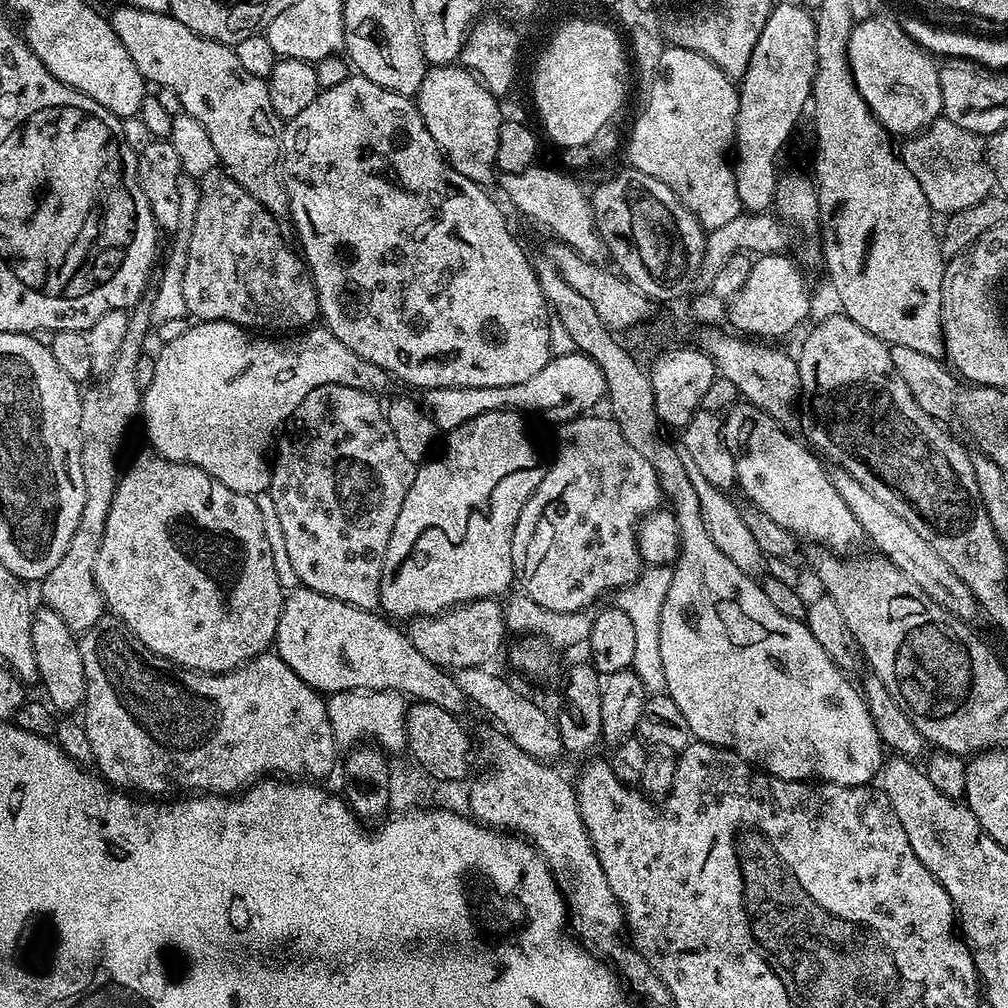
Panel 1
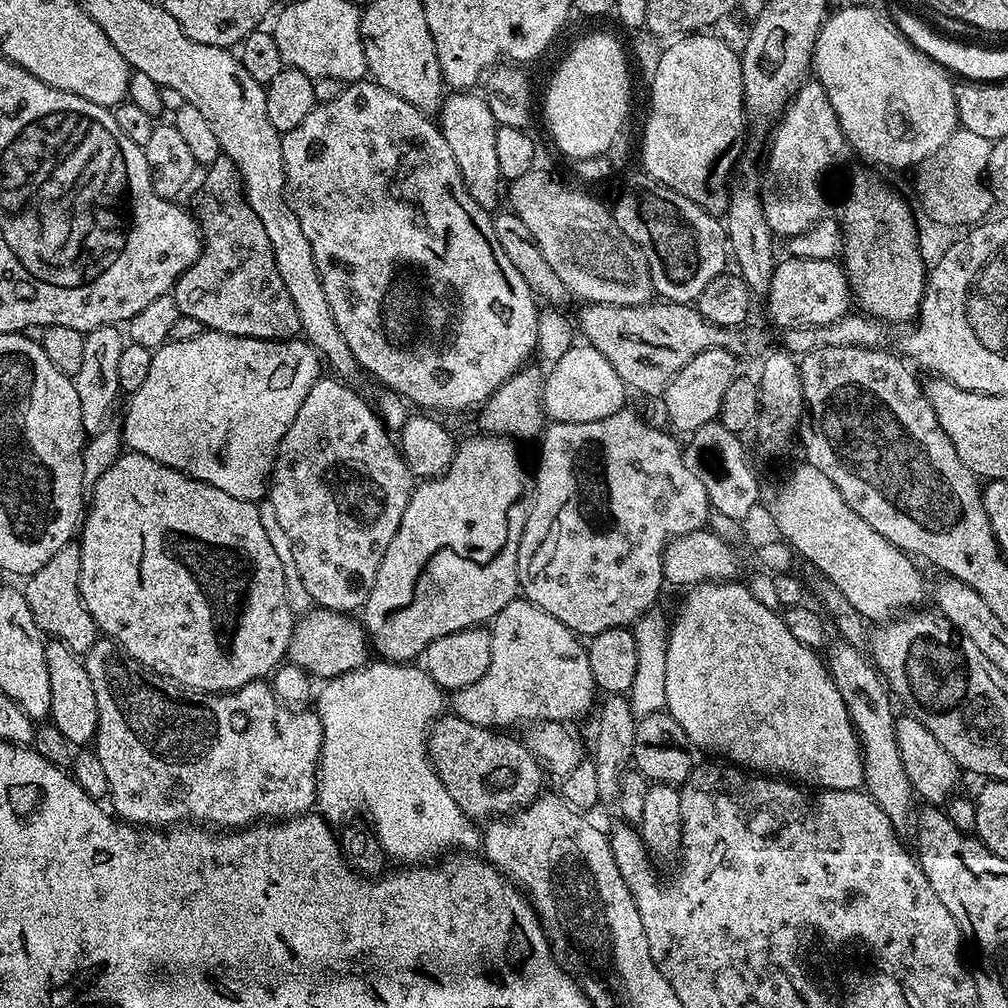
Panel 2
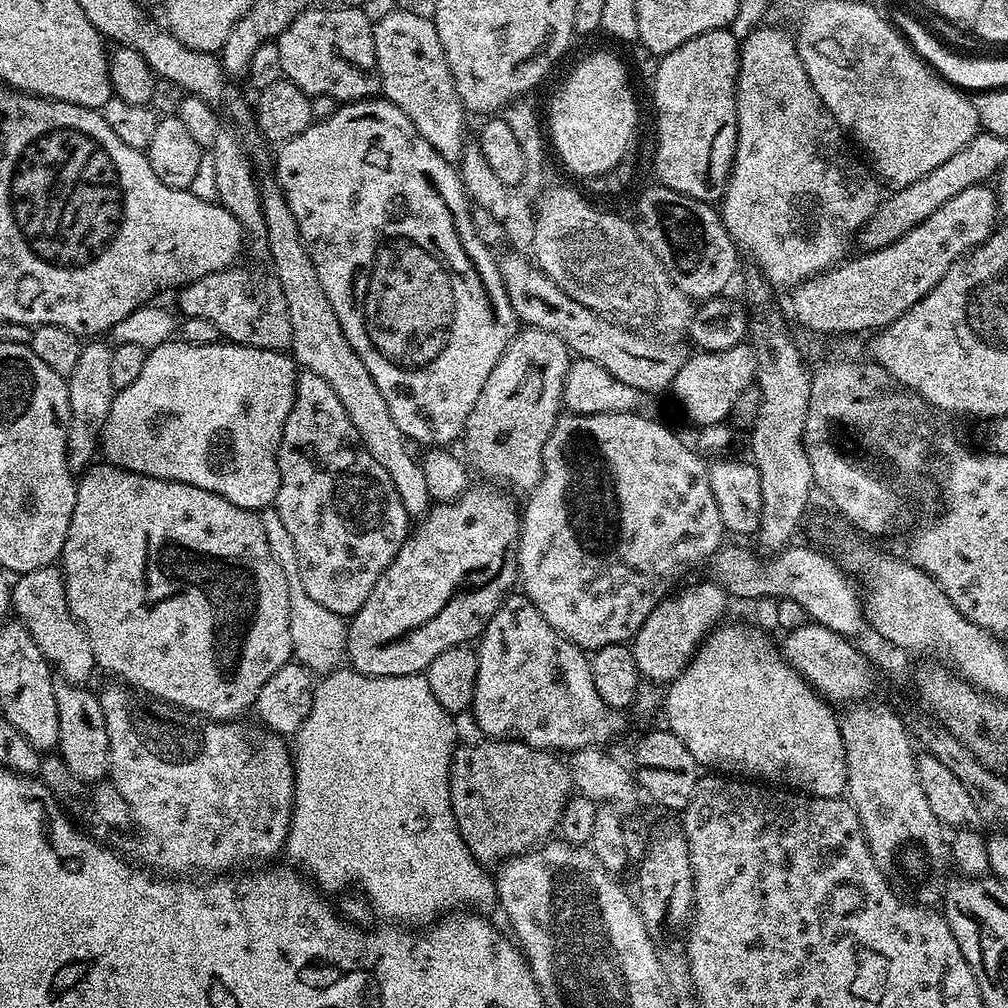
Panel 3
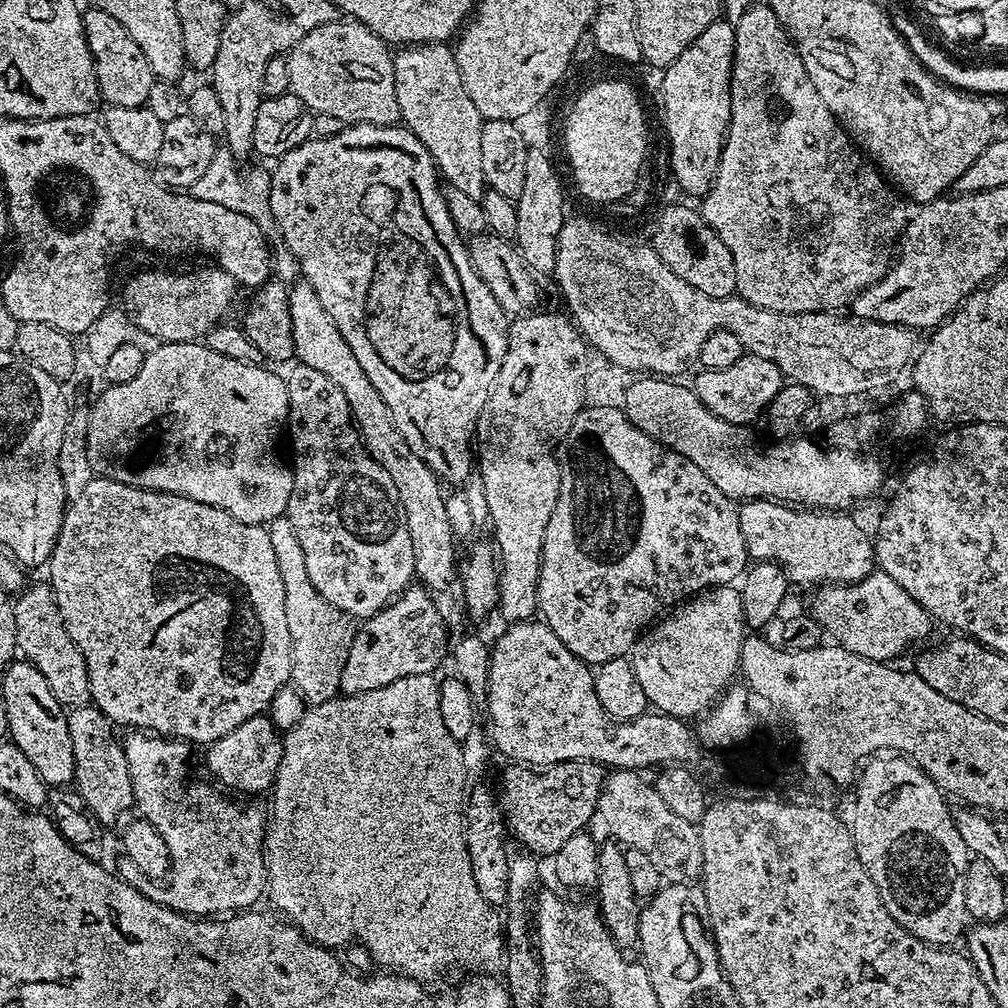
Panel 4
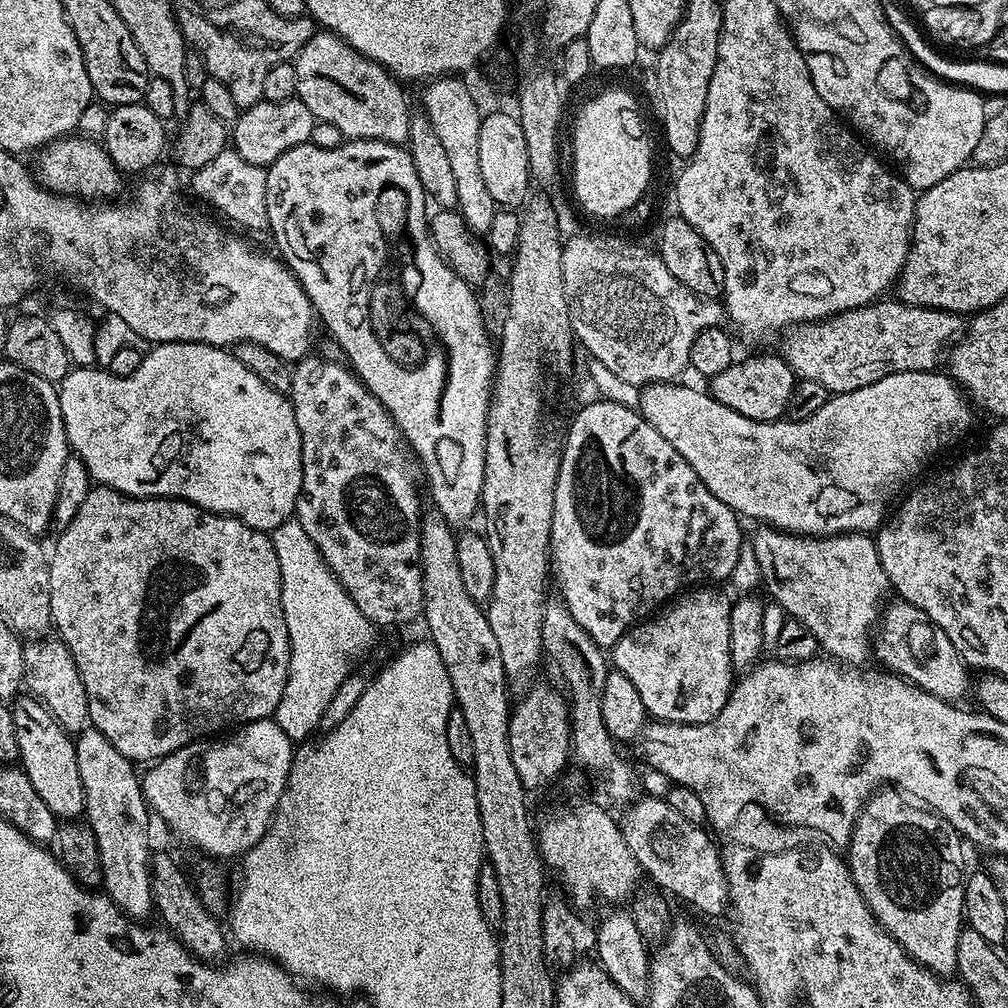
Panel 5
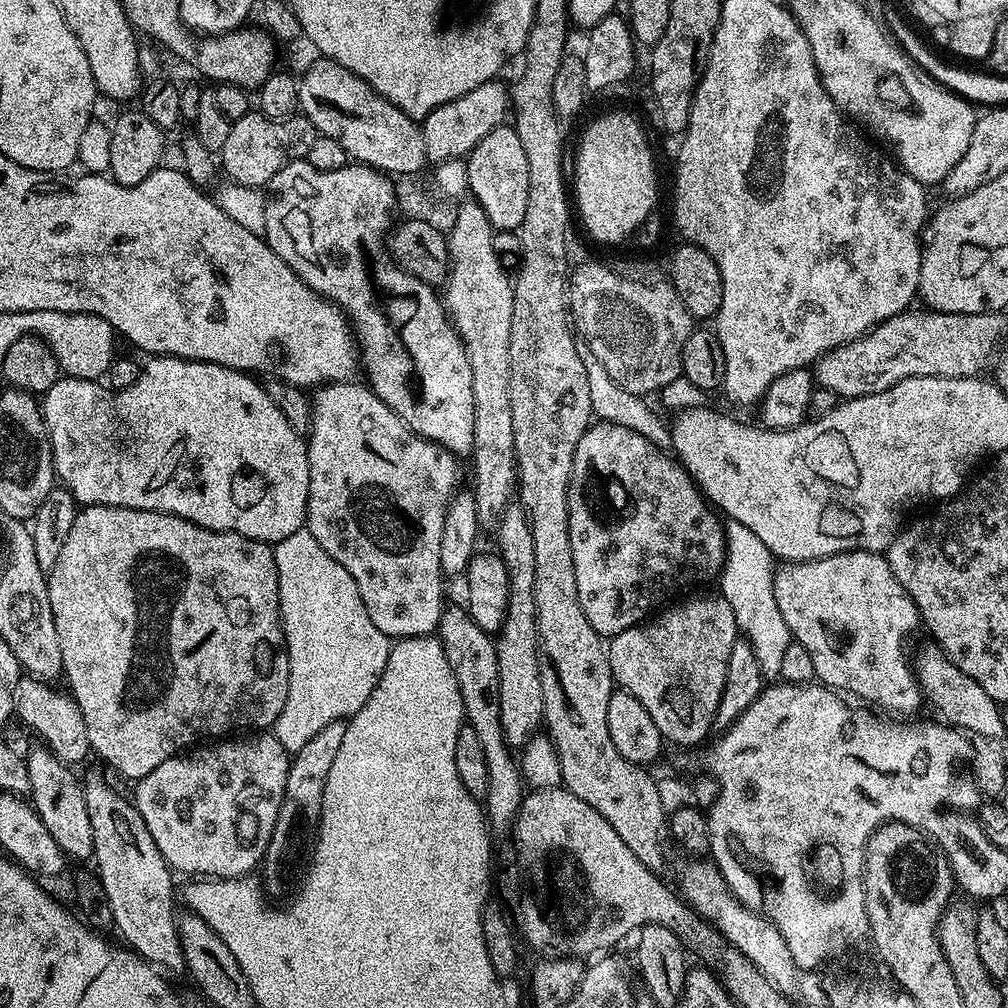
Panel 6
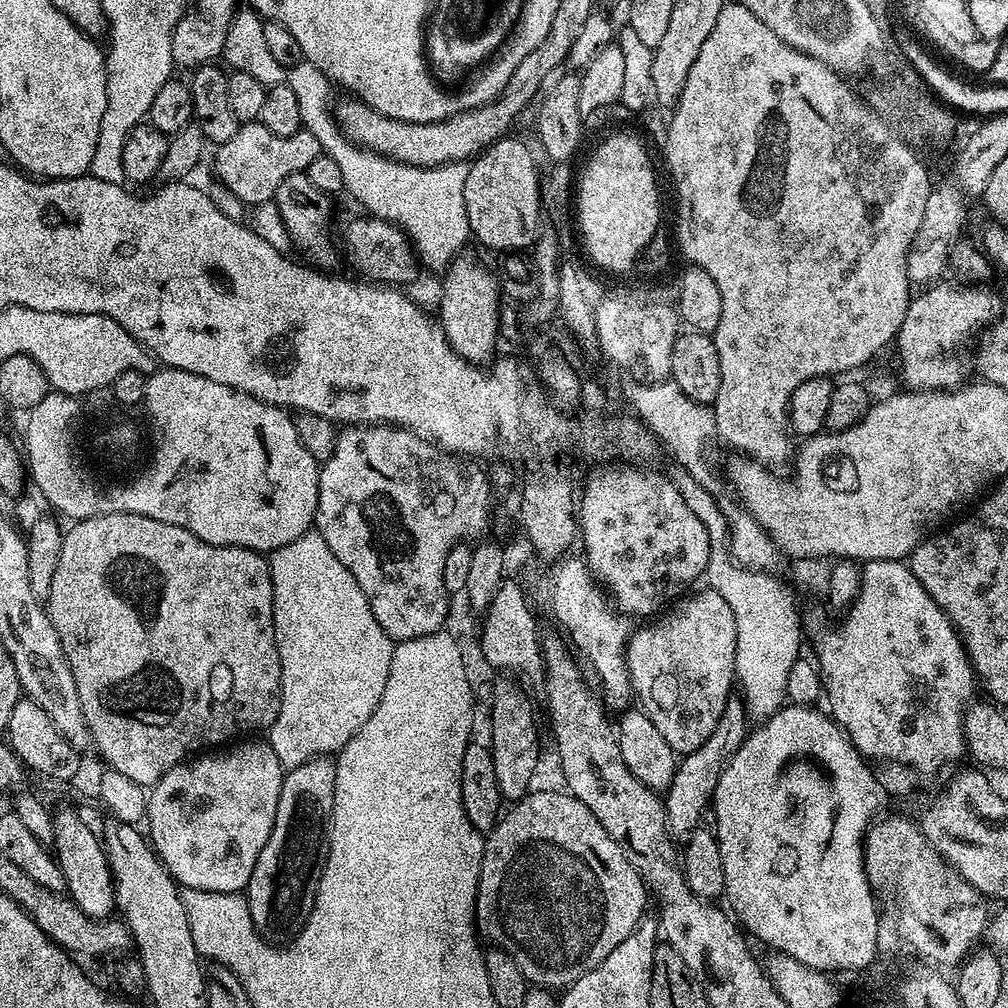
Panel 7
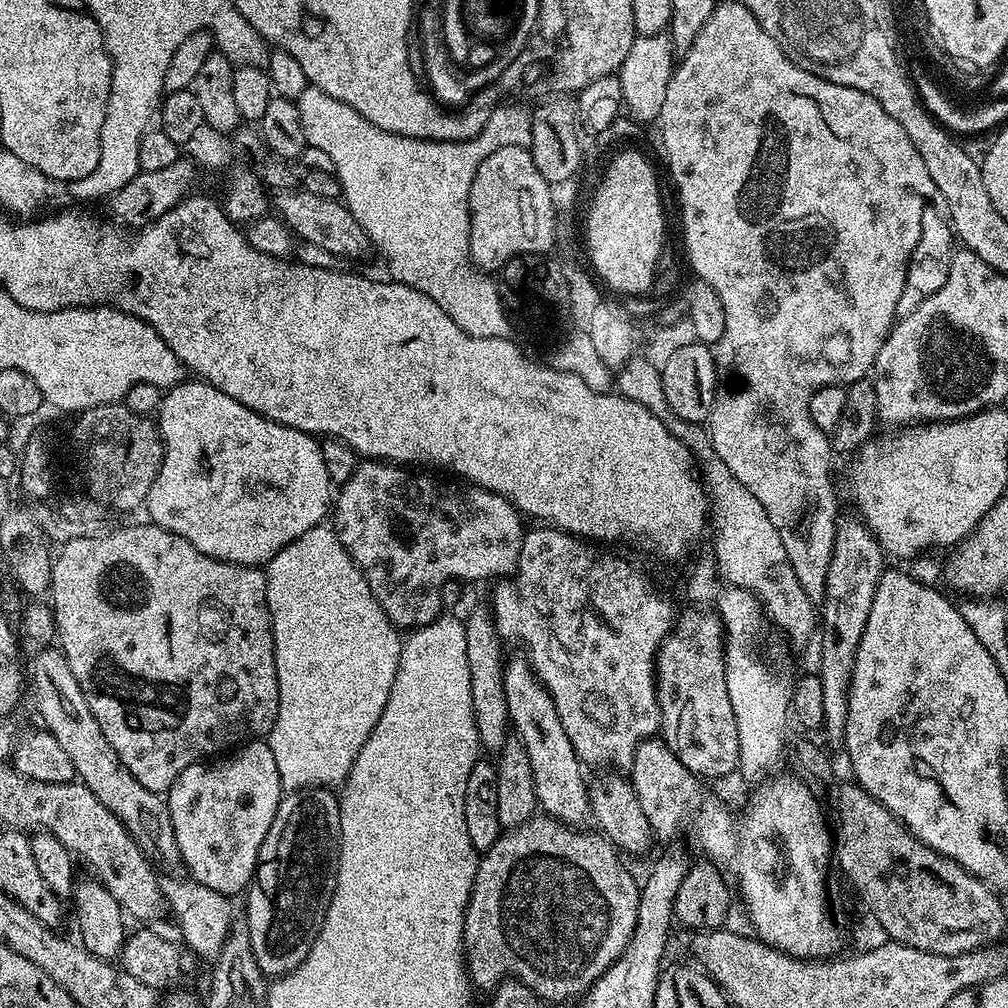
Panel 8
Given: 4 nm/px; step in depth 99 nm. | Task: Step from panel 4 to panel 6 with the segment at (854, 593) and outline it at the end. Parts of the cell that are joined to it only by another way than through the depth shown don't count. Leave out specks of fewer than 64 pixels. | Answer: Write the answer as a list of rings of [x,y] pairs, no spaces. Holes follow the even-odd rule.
[[[929,645],[914,658],[914,671],[923,697],[930,700],[940,712],[939,717],[951,727],[957,727],[975,737],[998,740],[1004,732],[999,703],[990,698],[990,694],[982,686],[978,686],[978,682],[958,670],[937,645]]]

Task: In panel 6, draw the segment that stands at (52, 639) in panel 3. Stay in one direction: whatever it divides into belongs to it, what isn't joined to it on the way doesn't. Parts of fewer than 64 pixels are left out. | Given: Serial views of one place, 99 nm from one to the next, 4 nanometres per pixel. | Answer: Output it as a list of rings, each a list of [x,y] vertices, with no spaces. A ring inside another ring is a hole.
[[[21,675],[14,690],[15,719],[21,720],[32,732],[41,736],[43,743],[66,765],[77,766],[90,756],[90,738],[86,734],[86,722],[82,722],[82,710],[67,691],[59,692],[51,683]]]

